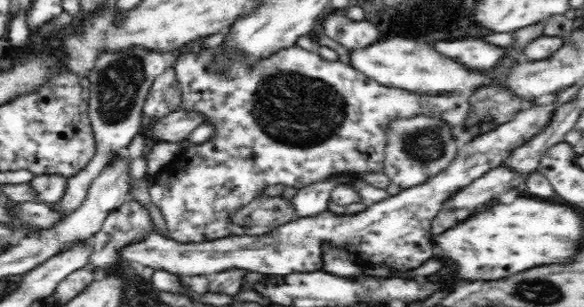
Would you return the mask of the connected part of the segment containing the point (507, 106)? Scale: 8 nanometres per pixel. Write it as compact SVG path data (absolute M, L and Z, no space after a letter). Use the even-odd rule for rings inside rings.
M480 87L475 94L468 95L471 104L470 118L467 119L464 131L470 136L470 140L480 136L481 133L490 132L501 124L511 121L517 112L529 107L526 101L520 101L512 91L506 87Z

